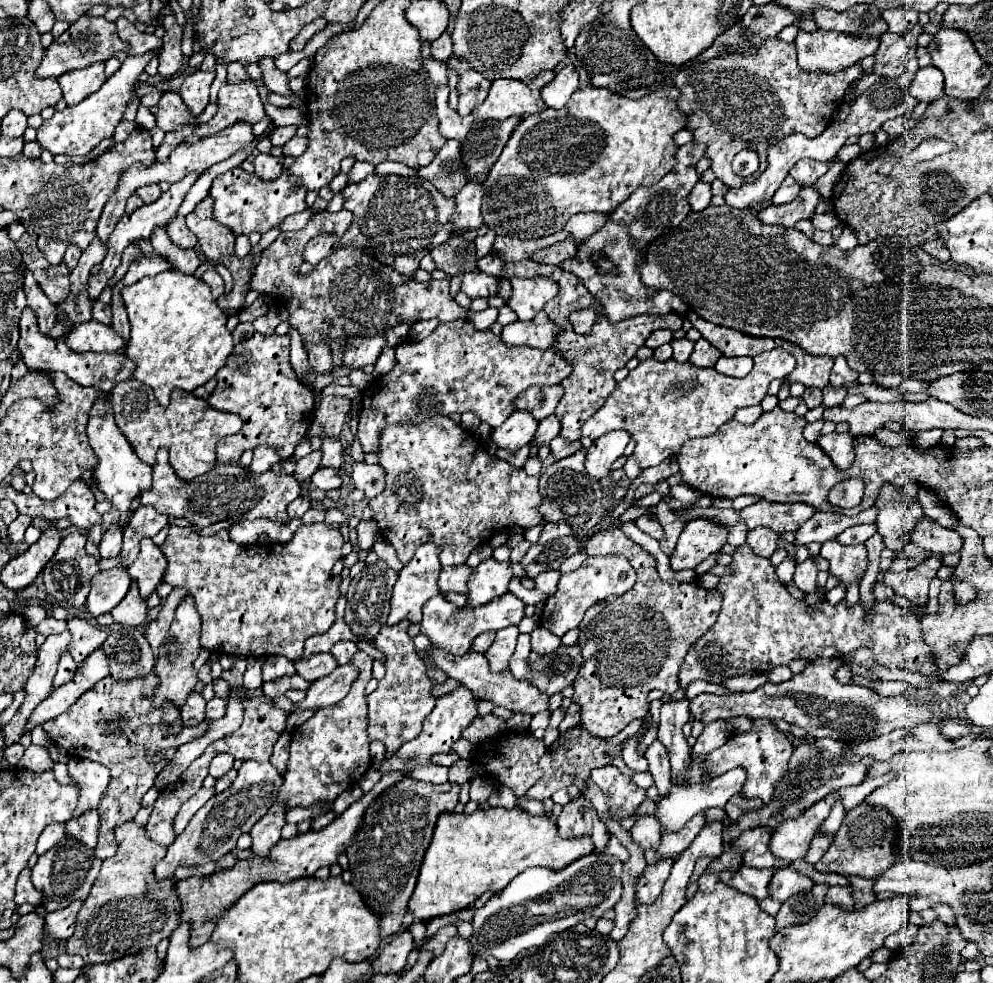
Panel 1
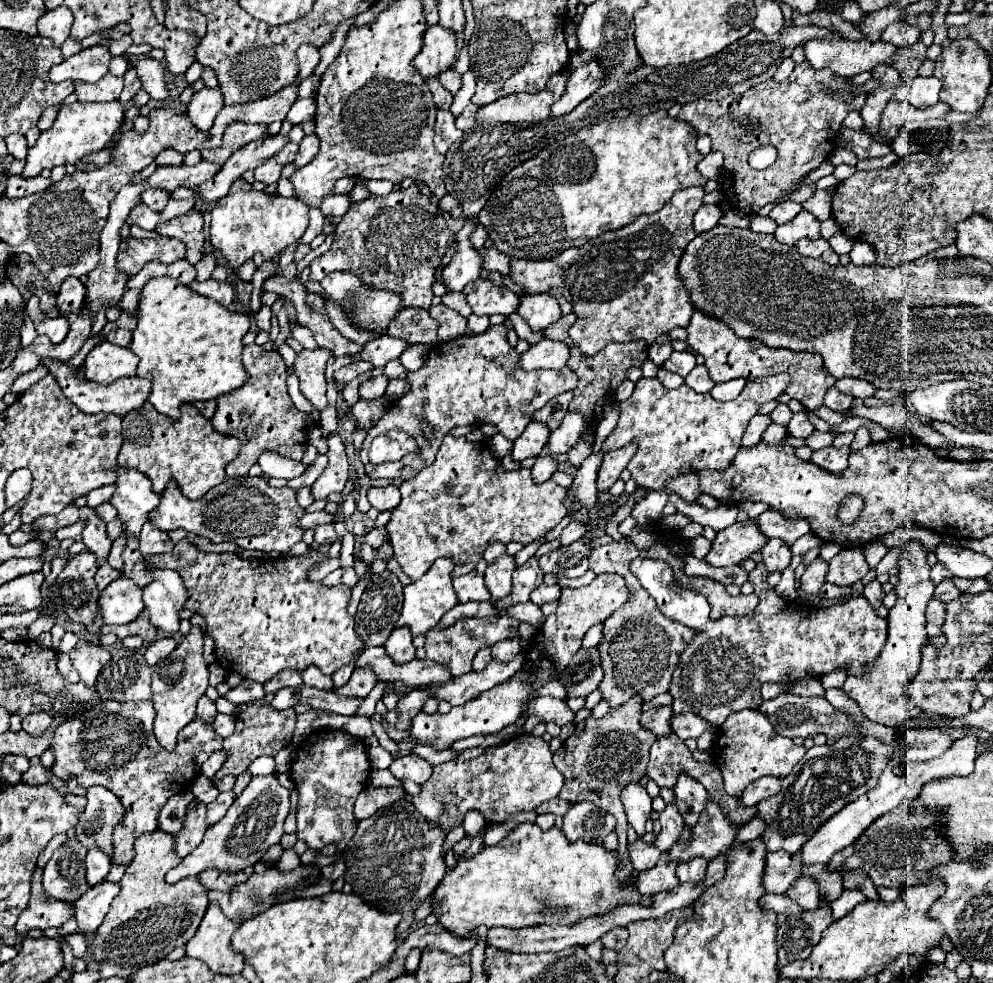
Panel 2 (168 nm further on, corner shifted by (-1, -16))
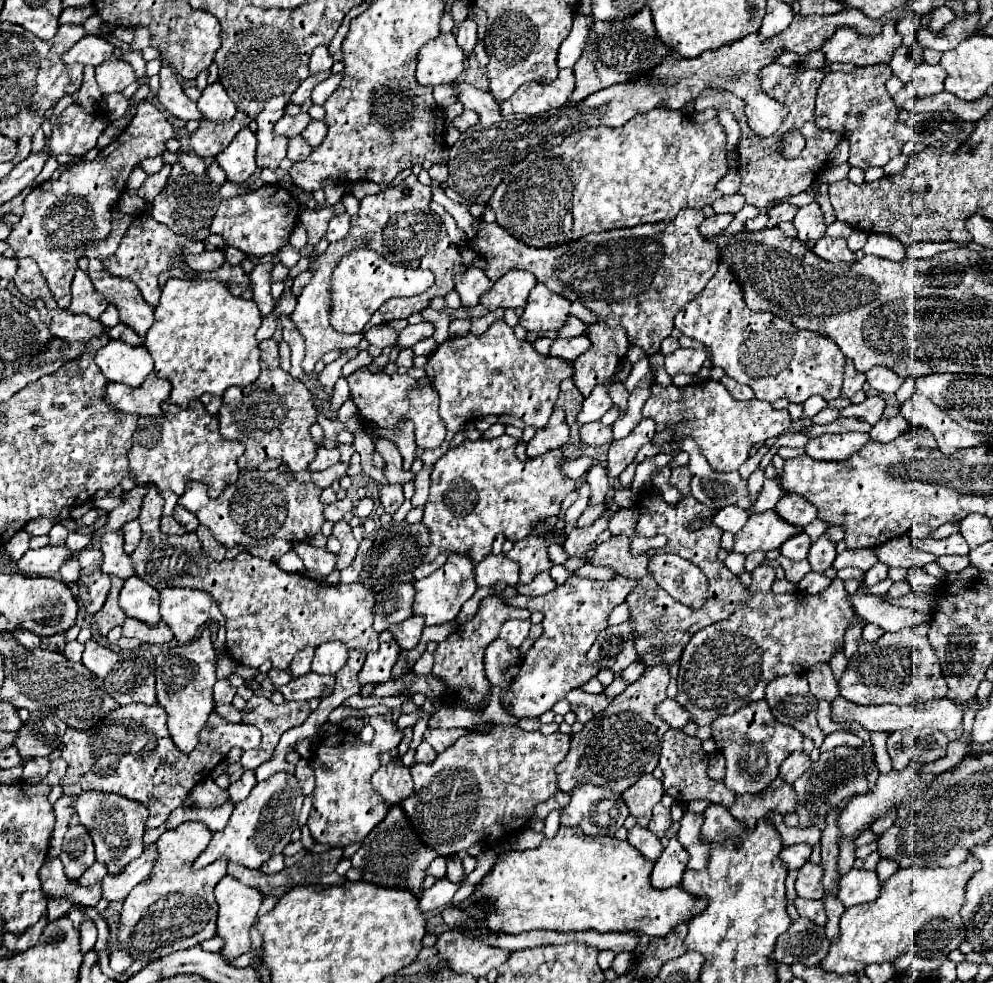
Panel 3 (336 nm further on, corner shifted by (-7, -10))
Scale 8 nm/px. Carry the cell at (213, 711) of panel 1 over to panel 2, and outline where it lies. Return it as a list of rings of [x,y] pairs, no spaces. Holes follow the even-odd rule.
[[[218,714],[212,722],[214,730],[222,736],[222,738],[228,738],[232,732],[234,732],[234,716],[226,716],[226,714]]]

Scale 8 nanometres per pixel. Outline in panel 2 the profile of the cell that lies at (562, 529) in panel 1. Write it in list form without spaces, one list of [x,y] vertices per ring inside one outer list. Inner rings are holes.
[[[570,522],[570,524],[562,530],[562,534],[560,534],[562,546],[568,546],[568,544],[572,544],[574,540],[582,538],[584,532],[586,532],[586,524],[582,524],[582,522]]]

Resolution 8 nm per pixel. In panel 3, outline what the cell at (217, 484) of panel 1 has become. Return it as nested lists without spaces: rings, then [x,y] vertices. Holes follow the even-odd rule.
[[[246,470],[240,474],[238,482],[226,486],[218,498],[206,494],[206,484],[188,482],[178,504],[192,512],[200,524],[204,524],[212,536],[228,548],[234,548],[236,544],[266,546],[276,538],[302,542],[320,532],[320,526],[324,524],[324,504],[318,500],[320,492],[322,490],[312,482],[288,480],[278,470]]]

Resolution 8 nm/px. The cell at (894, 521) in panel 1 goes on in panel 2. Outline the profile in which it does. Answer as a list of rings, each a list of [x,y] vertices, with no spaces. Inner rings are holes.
[[[912,542],[902,548],[900,566],[900,584],[898,584],[898,602],[888,616],[888,640],[868,668],[860,676],[848,676],[842,690],[860,706],[864,716],[884,726],[900,726],[904,720],[914,720],[920,714],[920,708],[906,698],[906,686],[916,678],[920,670],[920,650],[926,644],[926,616],[924,608],[932,598],[934,584],[930,580],[930,566],[926,562],[926,552],[918,542]]]

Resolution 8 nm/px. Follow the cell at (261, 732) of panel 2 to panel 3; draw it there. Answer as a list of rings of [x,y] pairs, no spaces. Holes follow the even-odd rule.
[[[254,694],[246,702],[246,708],[242,710],[242,722],[258,726],[258,730],[262,732],[262,742],[258,748],[242,754],[242,768],[254,770],[262,762],[266,762],[272,756],[274,748],[278,746],[280,736],[286,730],[300,726],[308,718],[308,714],[310,714],[308,702],[284,700],[282,704],[274,704],[270,698]]]

